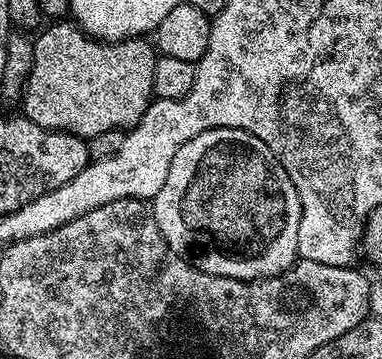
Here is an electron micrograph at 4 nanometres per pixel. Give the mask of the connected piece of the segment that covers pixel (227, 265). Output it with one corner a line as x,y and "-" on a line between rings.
208,129
200,133
200,137
192,137
192,141
180,145
176,157
172,157
172,165
168,165
168,177
160,193
154,195
152,210
170,248
209,275
267,279
284,273
298,259
302,206
296,185
292,185
272,149
268,149
260,137
252,137
252,133
244,129

